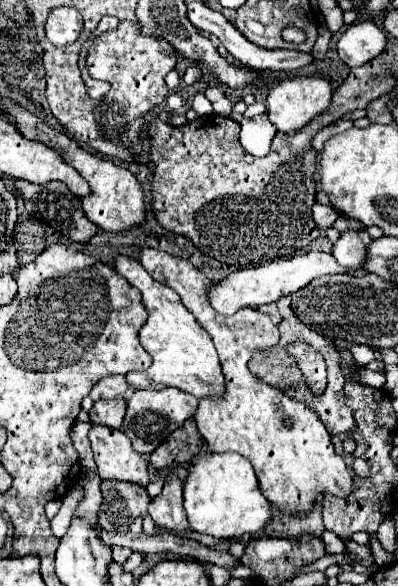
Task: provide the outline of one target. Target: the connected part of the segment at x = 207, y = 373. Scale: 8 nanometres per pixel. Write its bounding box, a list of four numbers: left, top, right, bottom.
[115,255,225,397]

